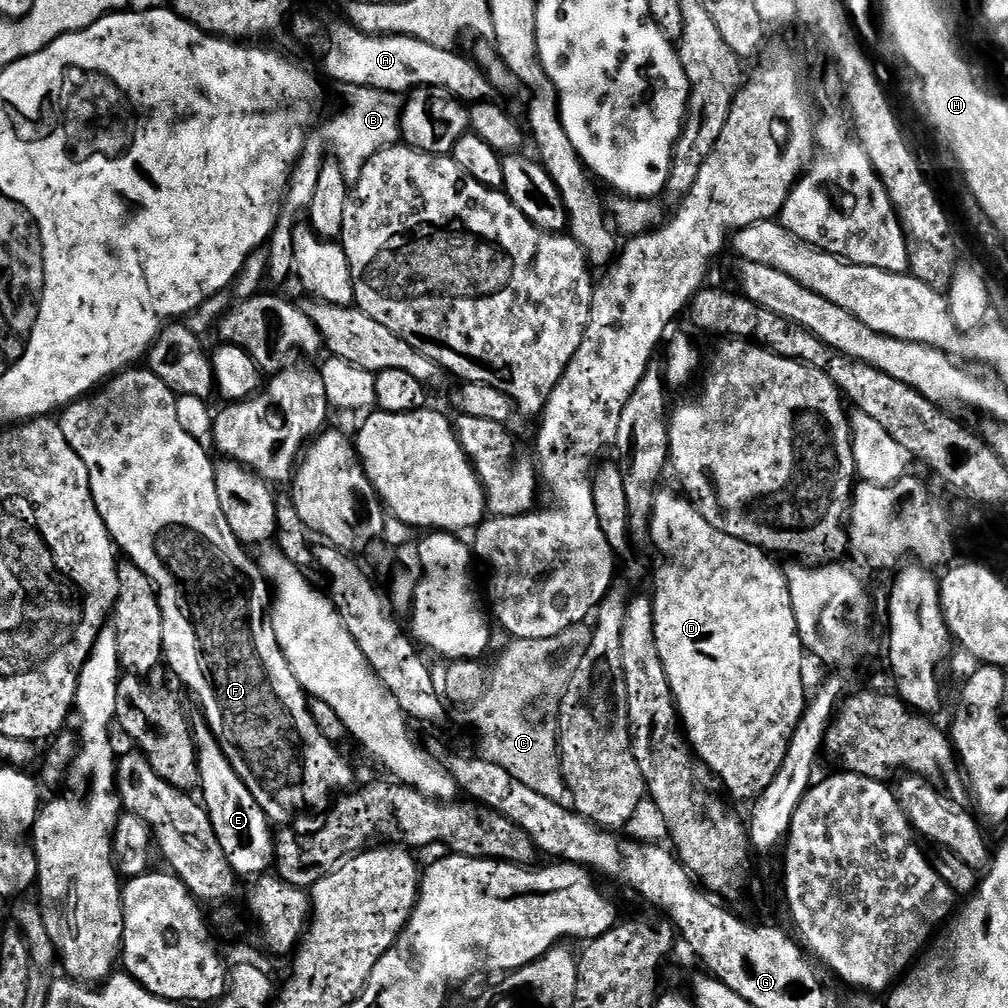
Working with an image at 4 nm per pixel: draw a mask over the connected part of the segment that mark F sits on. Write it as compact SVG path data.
M133 366L125 371L117 372L111 380L103 386L97 387L91 394L73 400L67 408L59 413L58 423L62 434L66 434L66 442L74 446L74 454L86 462L90 474L90 490L94 498L94 506L98 506L98 514L102 514L102 522L106 522L106 530L112 535L112 542L121 553L124 552L127 559L156 588L156 595L160 598L160 609L162 610L162 638L164 639L164 660L172 667L172 672L196 695L200 703L203 719L207 720L210 730L215 734L216 741L222 746L230 766L246 782L250 794L254 794L254 802L262 806L264 813L268 815L273 825L288 826L295 818L296 812L303 808L316 808L331 792L339 793L353 787L352 768L348 765L346 757L340 753L341 749L331 744L320 729L320 723L311 714L309 704L310 697L299 684L298 678L294 678L294 670L290 670L290 662L286 662L286 654L282 652L282 646L278 644L278 638L274 634L270 609L274 599L270 591L270 585L260 572L260 565L255 559L248 557L249 549L240 543L240 540L230 530L230 522L226 522L226 514L222 514L222 506L218 502L218 486L214 486L214 474L216 468L213 457L208 457L208 452L203 448L197 437L186 434L182 422L178 422L178 397L175 392L162 382L147 367Z

